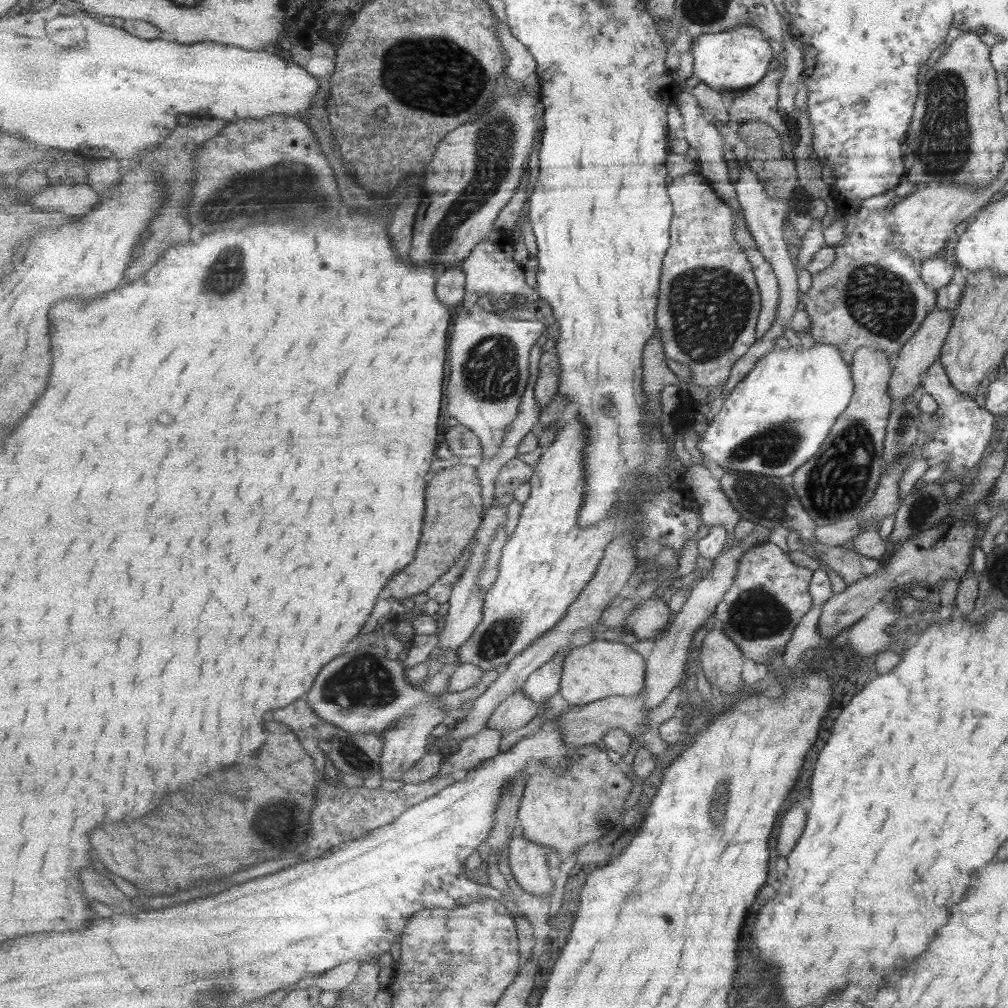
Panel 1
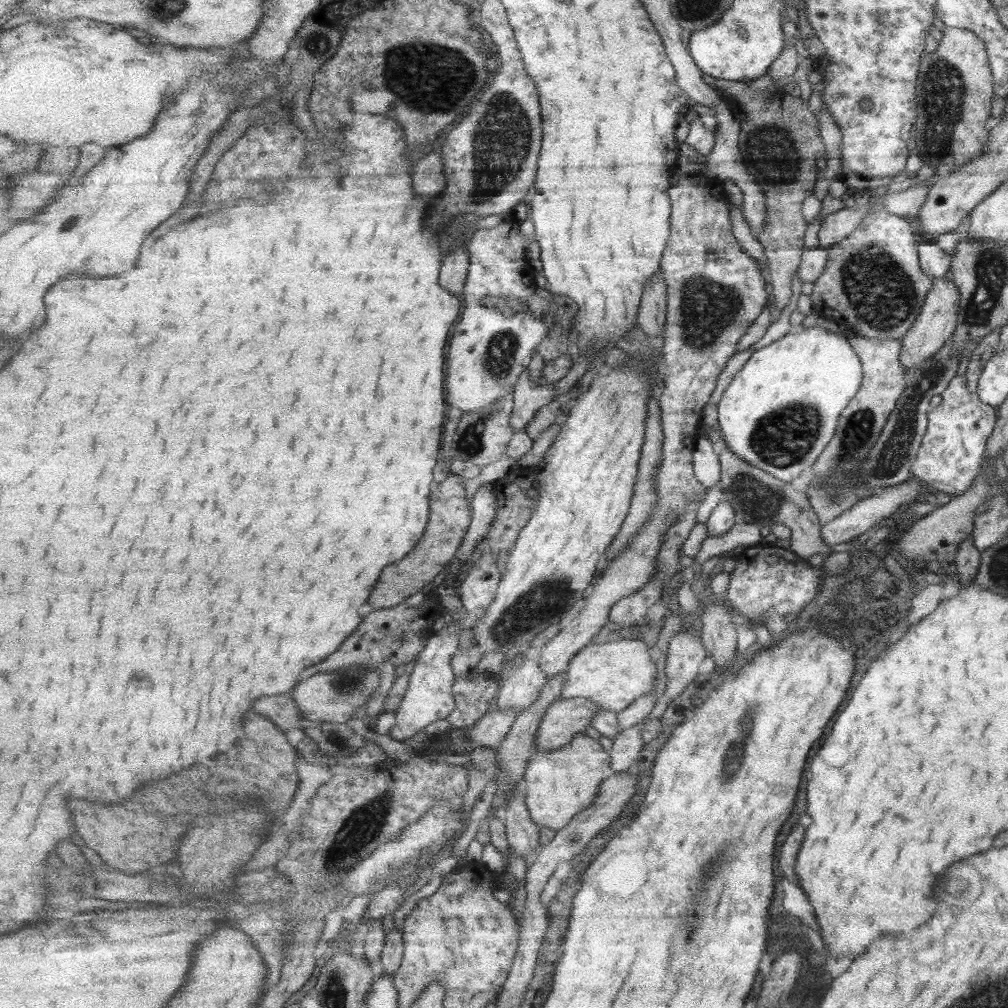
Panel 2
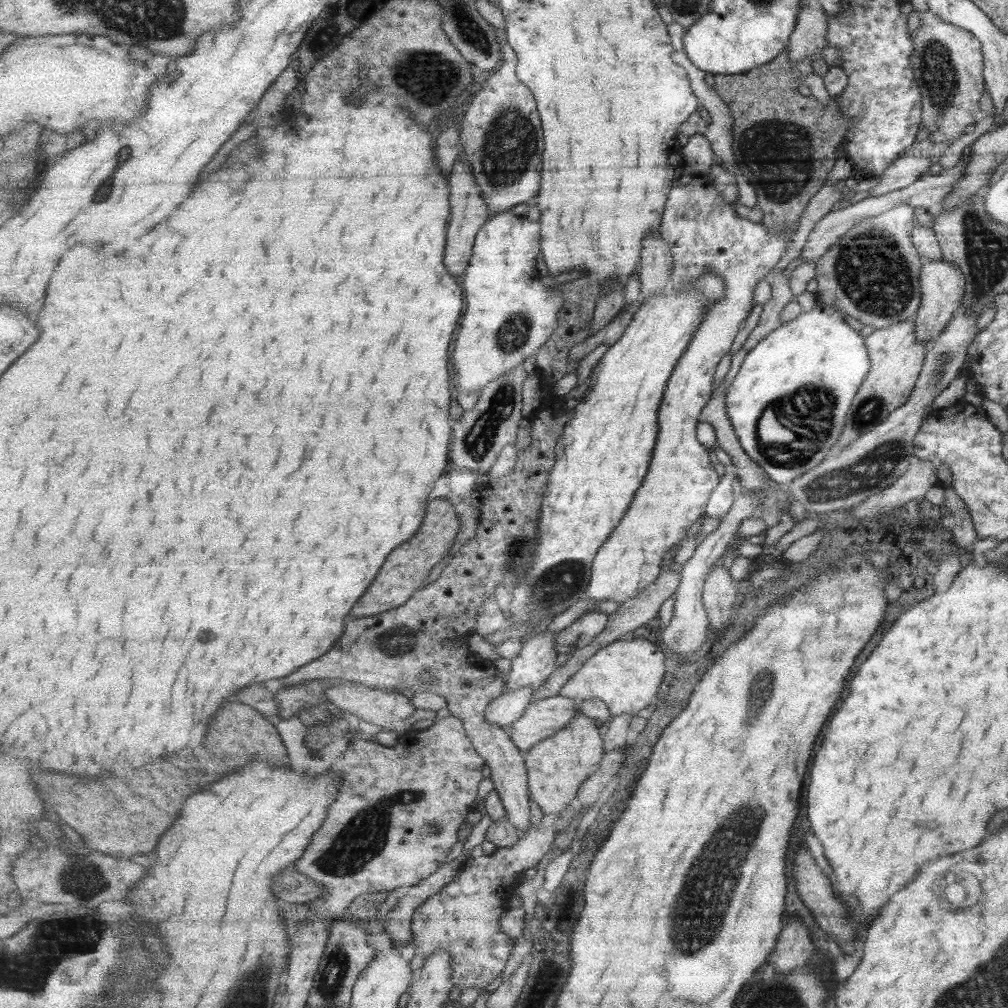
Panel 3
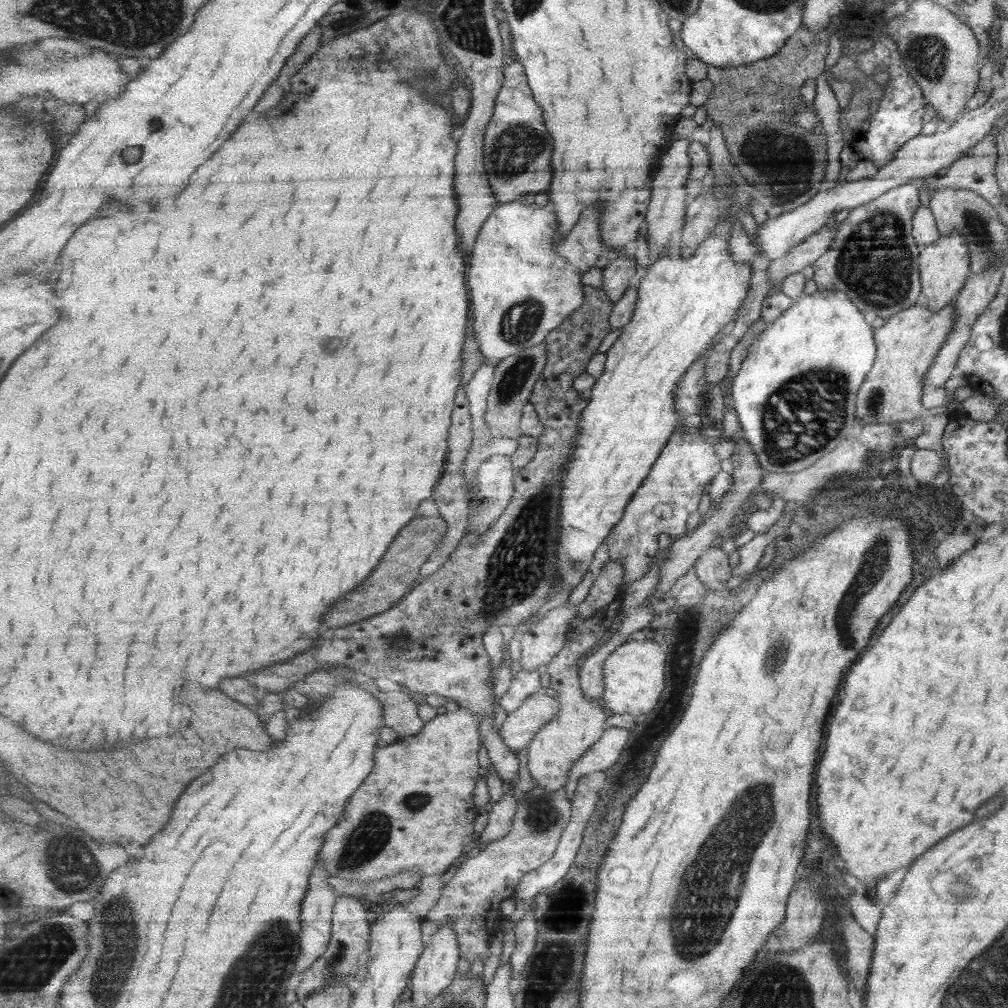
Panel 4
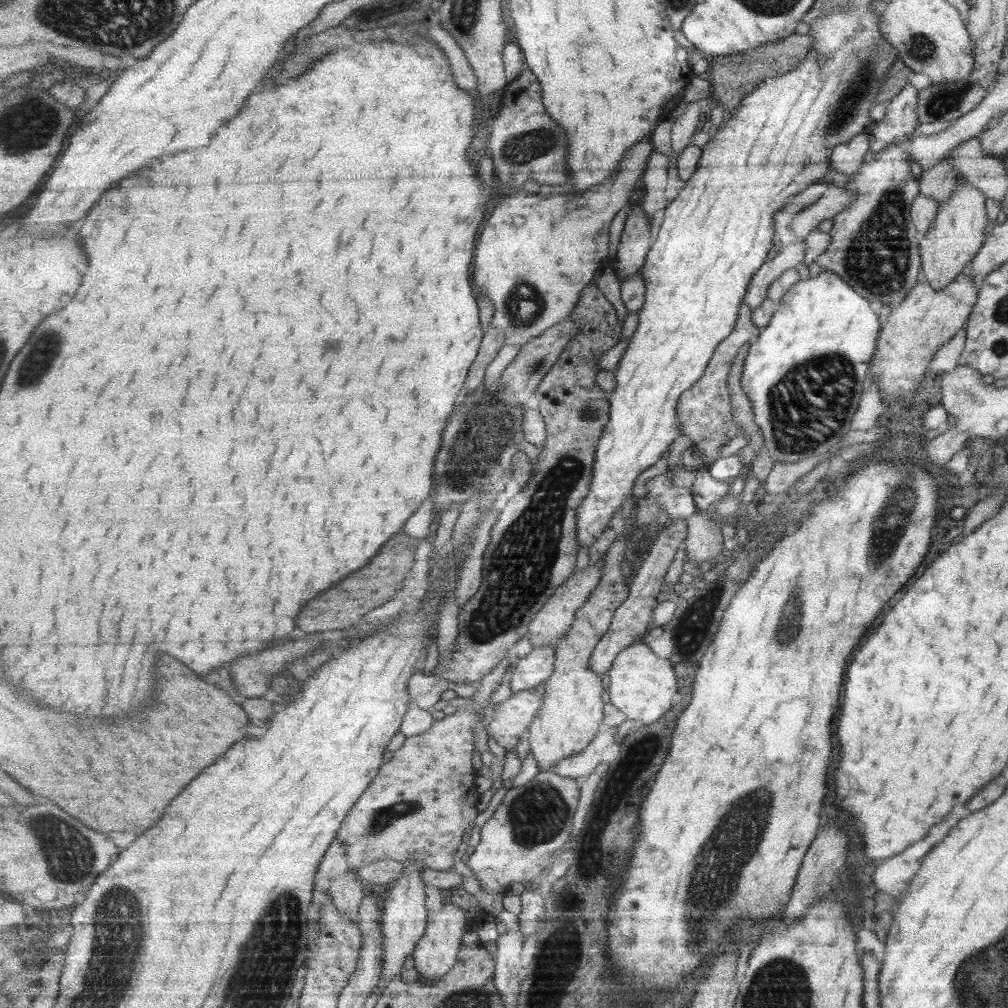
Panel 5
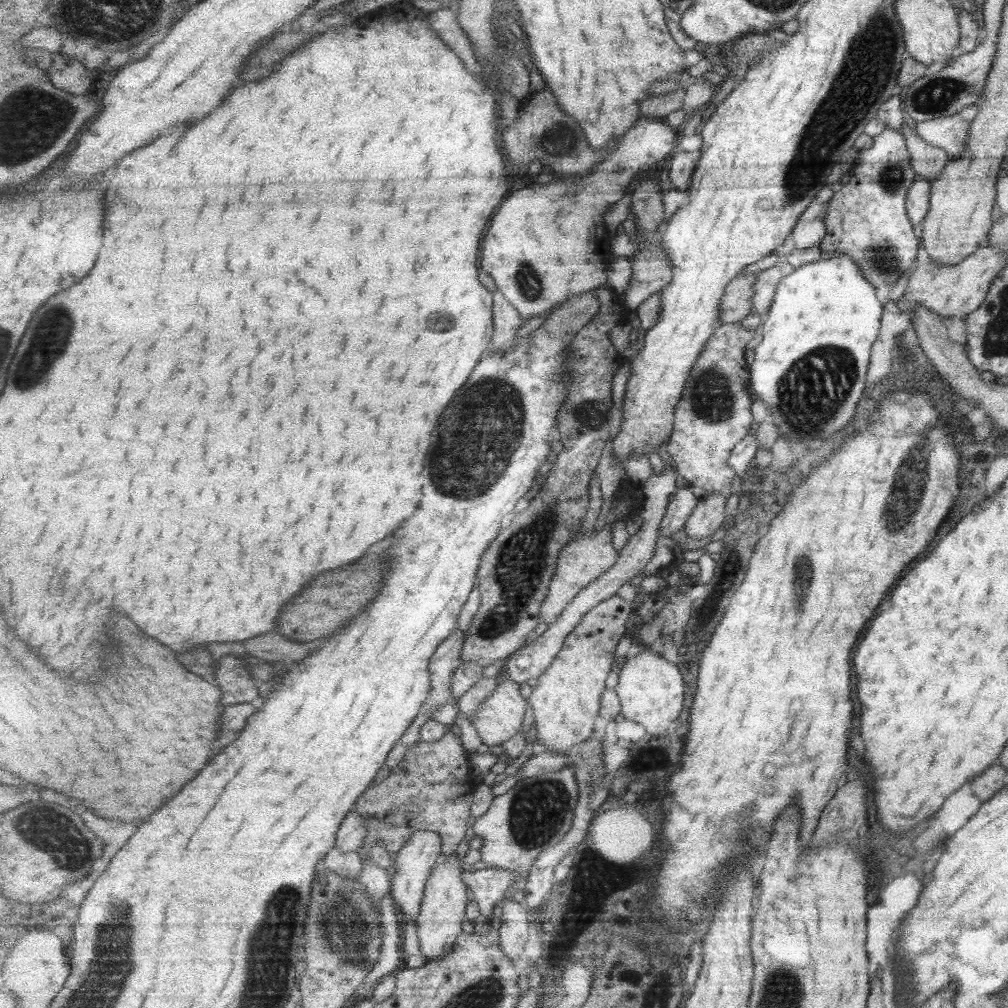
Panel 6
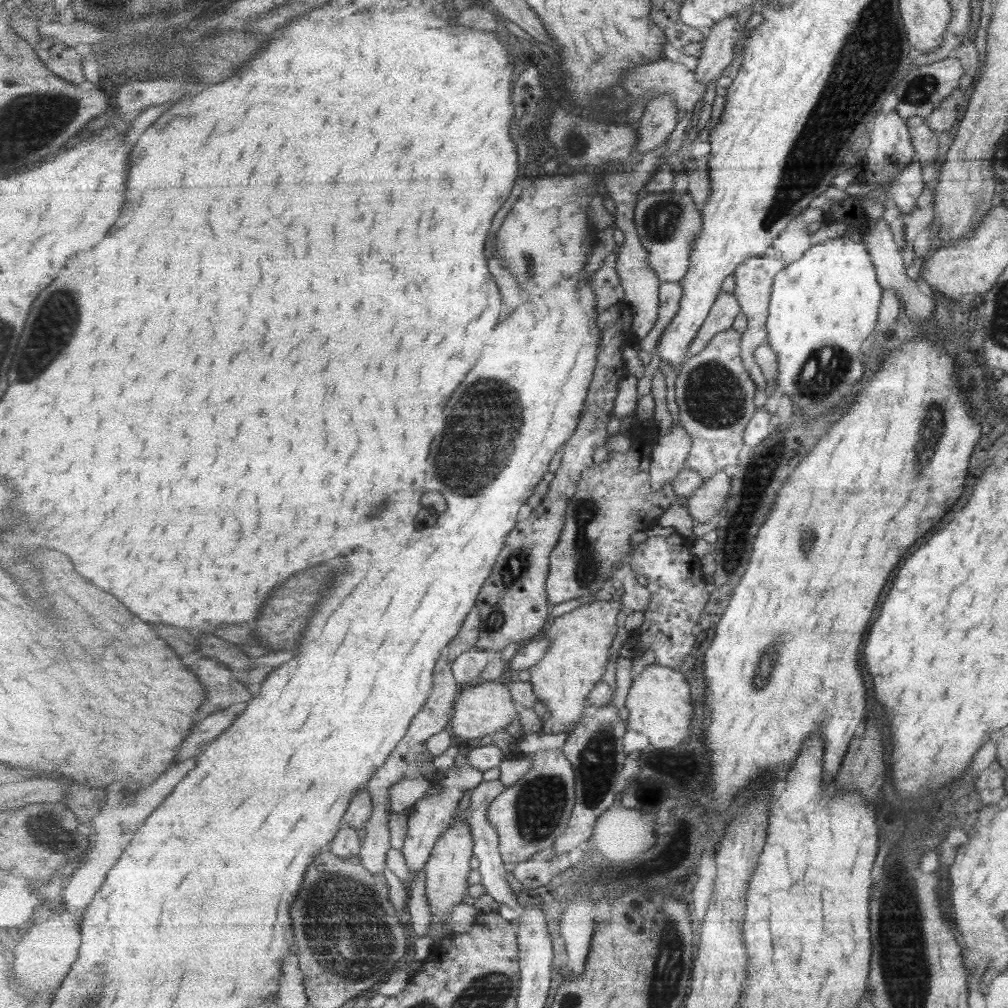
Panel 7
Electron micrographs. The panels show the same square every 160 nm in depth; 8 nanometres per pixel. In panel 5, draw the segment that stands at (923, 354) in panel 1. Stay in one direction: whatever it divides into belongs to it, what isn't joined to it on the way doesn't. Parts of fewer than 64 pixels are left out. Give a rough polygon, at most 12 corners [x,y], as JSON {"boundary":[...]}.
{"boundary":[[965,181],[937,202],[918,240],[926,283],[965,269],[987,228],[986,196]]}

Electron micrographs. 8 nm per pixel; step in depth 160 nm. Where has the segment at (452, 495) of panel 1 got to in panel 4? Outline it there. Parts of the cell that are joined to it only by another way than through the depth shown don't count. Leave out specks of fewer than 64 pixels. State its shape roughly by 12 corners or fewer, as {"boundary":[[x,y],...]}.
{"boundary":[[415,518],[370,578],[323,617],[325,628],[393,608],[446,537],[447,521]]}

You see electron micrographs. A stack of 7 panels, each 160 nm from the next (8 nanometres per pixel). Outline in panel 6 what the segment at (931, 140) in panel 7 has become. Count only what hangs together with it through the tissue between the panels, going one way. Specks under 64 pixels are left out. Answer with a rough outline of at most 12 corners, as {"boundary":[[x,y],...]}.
{"boundary":[[901,125],[912,171],[932,182],[948,160],[945,152]]}

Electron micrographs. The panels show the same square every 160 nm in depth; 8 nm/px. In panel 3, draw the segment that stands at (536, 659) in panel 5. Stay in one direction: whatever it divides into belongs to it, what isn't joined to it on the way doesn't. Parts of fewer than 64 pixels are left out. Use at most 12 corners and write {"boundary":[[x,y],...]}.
{"boundary":[[529,686],[505,691],[486,718],[511,727],[533,702]]}

